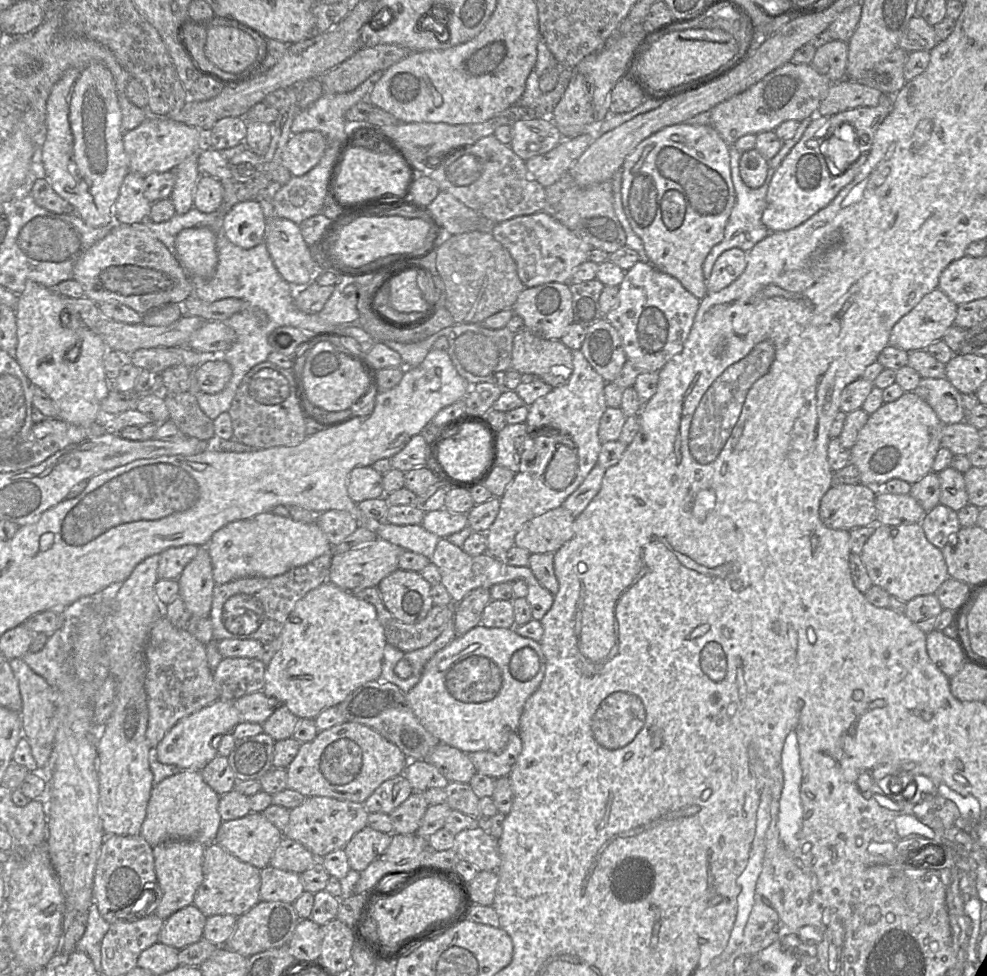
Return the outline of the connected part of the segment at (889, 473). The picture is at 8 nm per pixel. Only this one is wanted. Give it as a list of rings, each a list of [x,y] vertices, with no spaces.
[[[906,391],[898,399],[884,402],[869,415],[850,448],[850,463],[858,467],[861,483],[865,485],[882,488],[893,478],[913,484],[933,471],[933,462],[941,447],[943,426],[925,400],[913,391]]]

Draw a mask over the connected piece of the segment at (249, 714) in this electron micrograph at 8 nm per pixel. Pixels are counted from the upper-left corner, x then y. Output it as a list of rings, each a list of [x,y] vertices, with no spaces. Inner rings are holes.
[[[263,691],[244,695],[233,701],[239,711],[241,722],[252,722],[262,725],[275,711],[278,703]]]

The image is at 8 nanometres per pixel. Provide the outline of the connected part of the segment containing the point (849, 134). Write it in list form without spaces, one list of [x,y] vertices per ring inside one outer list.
[[[843,124],[835,135],[820,142],[820,152],[824,156],[832,175],[842,174],[860,158],[859,140],[850,124]]]

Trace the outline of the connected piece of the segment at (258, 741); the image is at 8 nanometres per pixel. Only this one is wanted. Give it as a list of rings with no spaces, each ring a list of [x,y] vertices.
[[[265,732],[237,739],[227,757],[235,777],[241,781],[260,779],[273,768],[275,740]]]

